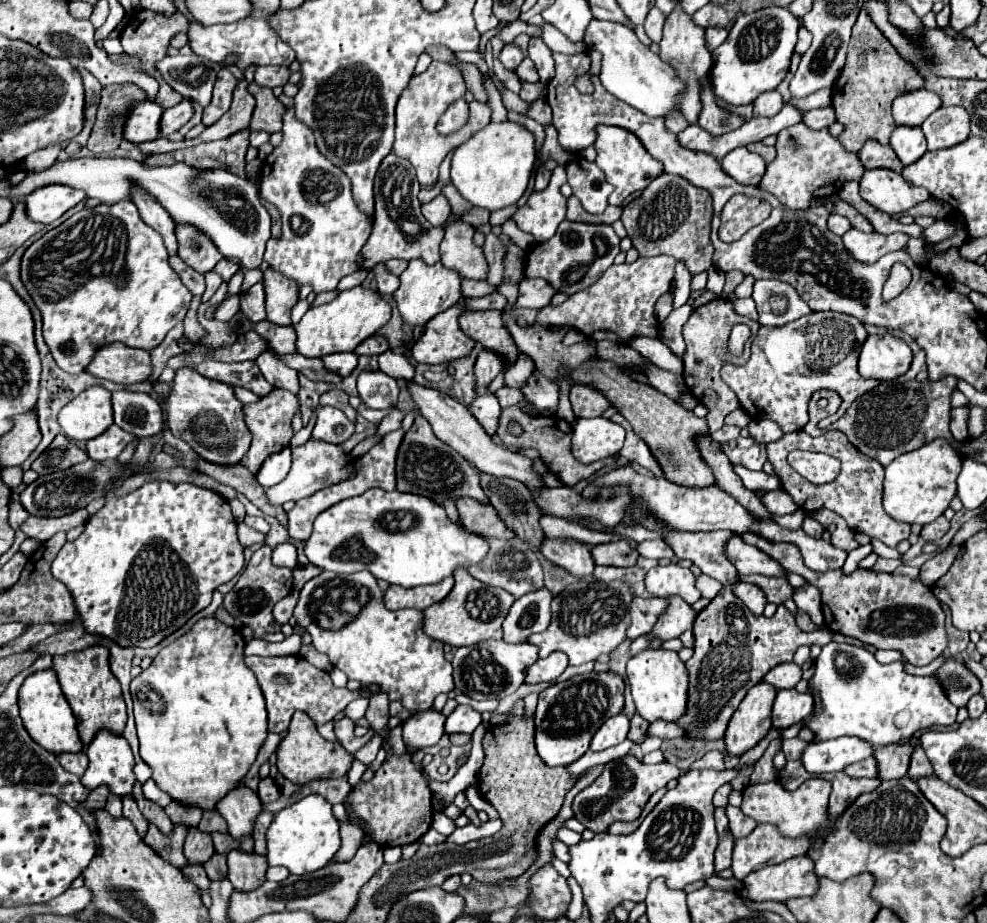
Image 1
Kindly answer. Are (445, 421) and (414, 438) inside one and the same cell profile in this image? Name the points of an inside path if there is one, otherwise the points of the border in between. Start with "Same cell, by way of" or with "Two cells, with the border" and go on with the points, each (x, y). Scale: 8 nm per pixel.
Two cells, with the border (417, 411), (425, 417), (433, 428), (435, 435), (441, 441), (444, 441), (450, 448), (455, 449), (458, 454), (465, 457), (480, 472)

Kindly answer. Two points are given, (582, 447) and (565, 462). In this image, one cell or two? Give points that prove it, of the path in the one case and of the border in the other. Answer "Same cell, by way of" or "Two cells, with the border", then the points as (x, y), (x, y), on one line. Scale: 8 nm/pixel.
Two cells, with the border (572, 425), (571, 453), (577, 461), (589, 465), (619, 454)

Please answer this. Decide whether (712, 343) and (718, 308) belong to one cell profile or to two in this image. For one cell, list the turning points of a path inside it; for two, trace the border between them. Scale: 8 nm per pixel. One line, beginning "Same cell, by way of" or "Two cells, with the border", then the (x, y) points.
Same cell, by way of (718, 326)

